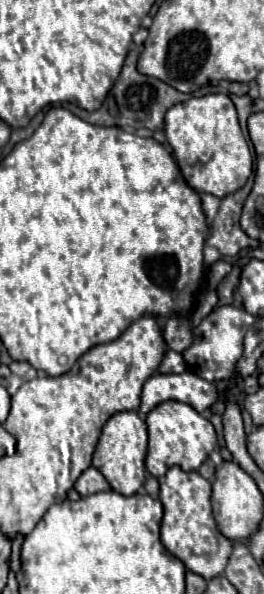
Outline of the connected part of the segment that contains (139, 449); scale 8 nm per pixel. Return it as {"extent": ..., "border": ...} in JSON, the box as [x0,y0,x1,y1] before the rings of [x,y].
{"extent":[93,411,147,495],"border":[[[121,411],[115,413],[105,423],[93,453],[93,467],[103,473],[113,491],[121,495],[135,495],[145,483],[145,453],[147,453],[145,421],[135,411]]]}

